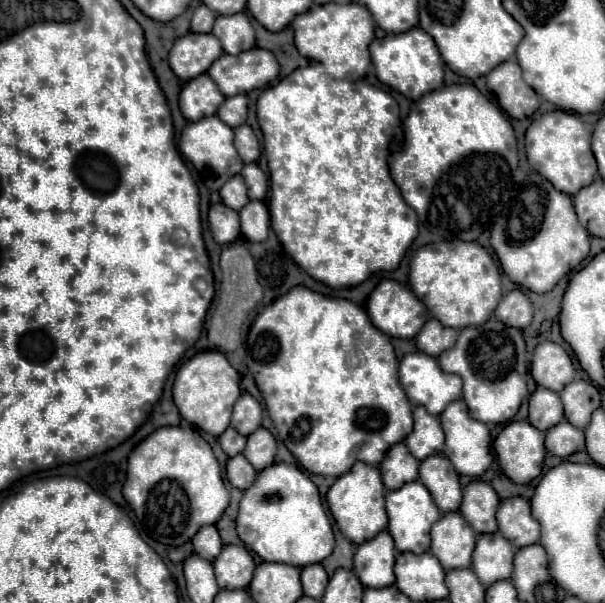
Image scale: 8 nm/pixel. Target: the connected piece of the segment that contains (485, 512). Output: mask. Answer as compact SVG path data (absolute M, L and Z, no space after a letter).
M473 480L463 490L463 502L459 512L465 516L465 520L477 534L485 534L497 530L497 520L495 520L497 506L499 506L499 496L495 494L495 490L487 482Z

